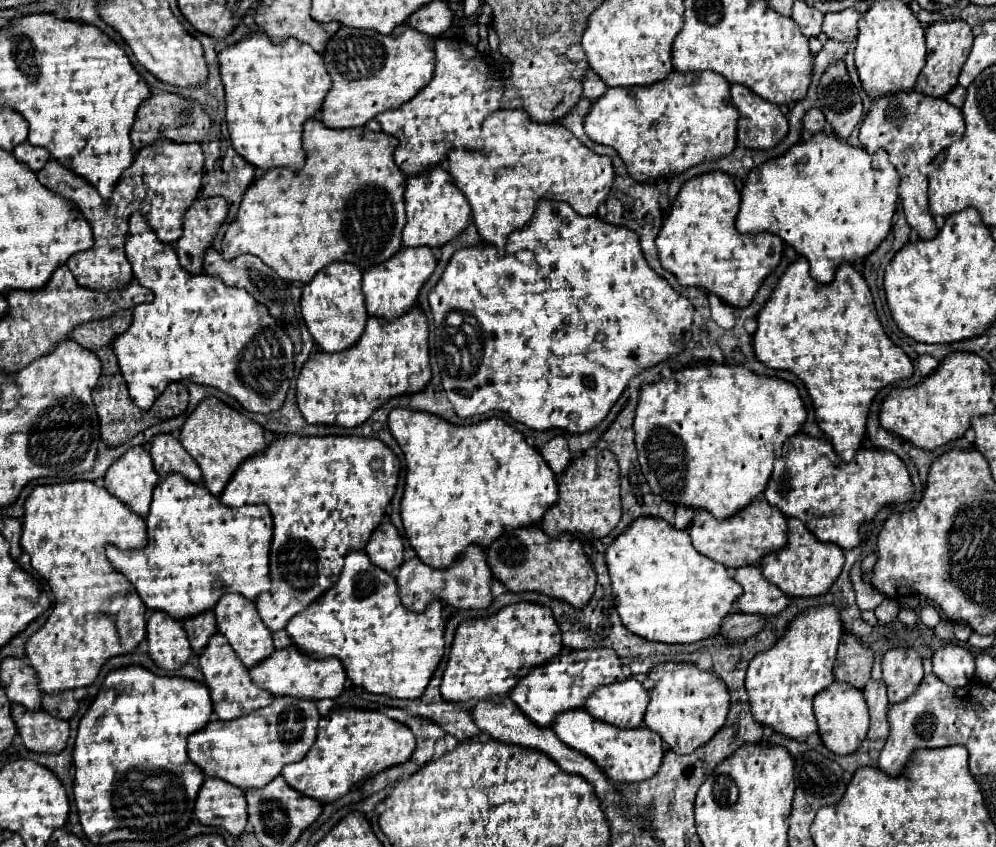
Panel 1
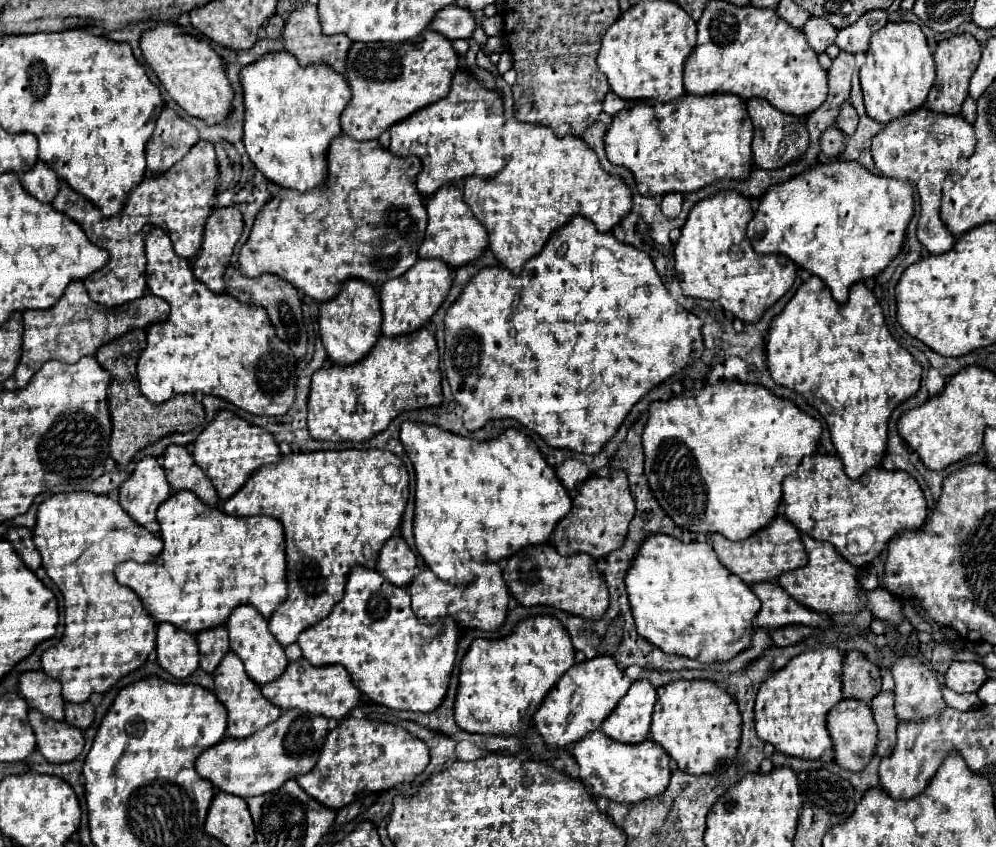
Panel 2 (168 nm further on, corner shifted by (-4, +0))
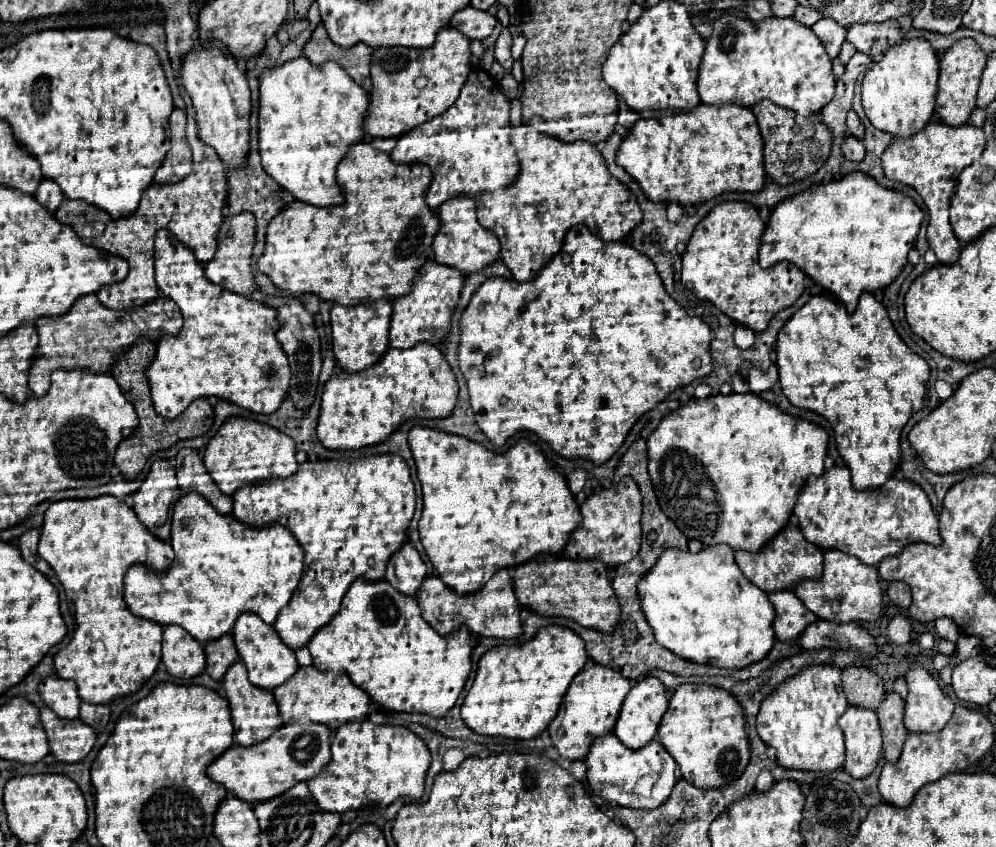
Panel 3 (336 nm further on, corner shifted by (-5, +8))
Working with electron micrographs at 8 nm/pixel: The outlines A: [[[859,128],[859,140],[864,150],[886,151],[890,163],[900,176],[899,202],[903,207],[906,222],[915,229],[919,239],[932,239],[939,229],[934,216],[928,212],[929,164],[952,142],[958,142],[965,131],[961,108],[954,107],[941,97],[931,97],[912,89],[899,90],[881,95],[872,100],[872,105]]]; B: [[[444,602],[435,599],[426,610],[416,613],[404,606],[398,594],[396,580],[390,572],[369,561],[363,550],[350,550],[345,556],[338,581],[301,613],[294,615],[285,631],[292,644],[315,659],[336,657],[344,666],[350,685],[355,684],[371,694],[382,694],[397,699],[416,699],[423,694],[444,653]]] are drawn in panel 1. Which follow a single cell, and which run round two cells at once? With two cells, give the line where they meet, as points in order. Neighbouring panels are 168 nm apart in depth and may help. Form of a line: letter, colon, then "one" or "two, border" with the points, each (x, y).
A: one
B: one

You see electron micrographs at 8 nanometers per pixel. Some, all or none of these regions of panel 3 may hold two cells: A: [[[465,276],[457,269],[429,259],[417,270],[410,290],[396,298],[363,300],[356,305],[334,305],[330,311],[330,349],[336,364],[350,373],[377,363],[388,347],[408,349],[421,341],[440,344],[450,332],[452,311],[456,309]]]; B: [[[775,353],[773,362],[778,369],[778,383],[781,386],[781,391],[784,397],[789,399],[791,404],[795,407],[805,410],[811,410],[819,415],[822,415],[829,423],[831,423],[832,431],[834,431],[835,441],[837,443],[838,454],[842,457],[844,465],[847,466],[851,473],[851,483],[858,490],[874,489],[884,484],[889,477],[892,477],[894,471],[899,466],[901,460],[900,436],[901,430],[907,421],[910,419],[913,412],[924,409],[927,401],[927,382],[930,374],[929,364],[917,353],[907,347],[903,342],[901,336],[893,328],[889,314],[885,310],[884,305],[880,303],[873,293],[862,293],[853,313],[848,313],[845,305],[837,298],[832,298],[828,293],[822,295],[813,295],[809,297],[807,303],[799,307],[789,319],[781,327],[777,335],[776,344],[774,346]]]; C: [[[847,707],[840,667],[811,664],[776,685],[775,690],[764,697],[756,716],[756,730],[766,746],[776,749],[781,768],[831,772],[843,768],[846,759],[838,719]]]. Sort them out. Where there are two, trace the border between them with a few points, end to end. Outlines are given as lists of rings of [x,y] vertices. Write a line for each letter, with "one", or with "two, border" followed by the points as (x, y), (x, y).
A: two, border (391, 299), (391, 315), (388, 327), (389, 346)
B: one
C: one

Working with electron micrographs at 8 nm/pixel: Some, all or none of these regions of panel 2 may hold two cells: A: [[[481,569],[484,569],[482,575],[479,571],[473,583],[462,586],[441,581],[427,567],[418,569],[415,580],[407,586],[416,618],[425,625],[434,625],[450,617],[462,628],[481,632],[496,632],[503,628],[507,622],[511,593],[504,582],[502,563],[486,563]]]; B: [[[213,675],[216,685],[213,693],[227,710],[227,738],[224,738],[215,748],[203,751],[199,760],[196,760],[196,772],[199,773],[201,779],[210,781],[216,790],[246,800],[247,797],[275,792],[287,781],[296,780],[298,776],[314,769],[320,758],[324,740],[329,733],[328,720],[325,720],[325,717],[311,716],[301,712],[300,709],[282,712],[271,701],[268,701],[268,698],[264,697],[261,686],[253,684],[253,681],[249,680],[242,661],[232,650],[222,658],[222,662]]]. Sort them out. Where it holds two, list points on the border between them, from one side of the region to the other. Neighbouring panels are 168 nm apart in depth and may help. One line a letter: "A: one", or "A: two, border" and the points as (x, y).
A: one
B: two, border (282, 712), (277, 719), (253, 735), (242, 739), (227, 737)

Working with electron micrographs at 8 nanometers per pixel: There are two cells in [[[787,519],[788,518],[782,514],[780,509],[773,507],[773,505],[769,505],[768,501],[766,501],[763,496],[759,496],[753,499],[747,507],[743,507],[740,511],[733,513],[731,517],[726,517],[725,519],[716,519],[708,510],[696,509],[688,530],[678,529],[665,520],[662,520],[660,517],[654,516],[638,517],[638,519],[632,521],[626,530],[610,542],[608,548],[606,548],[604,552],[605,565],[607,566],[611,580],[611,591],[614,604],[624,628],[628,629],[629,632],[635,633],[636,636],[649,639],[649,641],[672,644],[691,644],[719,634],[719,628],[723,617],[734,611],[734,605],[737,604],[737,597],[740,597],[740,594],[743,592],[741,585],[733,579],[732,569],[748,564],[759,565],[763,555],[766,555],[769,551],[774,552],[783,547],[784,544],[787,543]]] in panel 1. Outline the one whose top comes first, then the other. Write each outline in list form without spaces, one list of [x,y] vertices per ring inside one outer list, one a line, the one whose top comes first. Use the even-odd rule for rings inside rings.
[[[759,496],[747,507],[725,519],[716,519],[708,510],[696,509],[687,531],[692,546],[702,555],[735,569],[748,564],[759,565],[763,555],[783,547],[787,543],[787,519],[780,509],[769,505],[763,496]]]
[[[643,516],[632,521],[604,552],[616,611],[624,628],[636,636],[661,643],[691,644],[719,634],[725,615],[734,611],[743,590],[733,579],[732,569],[712,561],[692,546],[687,529],[678,529],[660,517]]]

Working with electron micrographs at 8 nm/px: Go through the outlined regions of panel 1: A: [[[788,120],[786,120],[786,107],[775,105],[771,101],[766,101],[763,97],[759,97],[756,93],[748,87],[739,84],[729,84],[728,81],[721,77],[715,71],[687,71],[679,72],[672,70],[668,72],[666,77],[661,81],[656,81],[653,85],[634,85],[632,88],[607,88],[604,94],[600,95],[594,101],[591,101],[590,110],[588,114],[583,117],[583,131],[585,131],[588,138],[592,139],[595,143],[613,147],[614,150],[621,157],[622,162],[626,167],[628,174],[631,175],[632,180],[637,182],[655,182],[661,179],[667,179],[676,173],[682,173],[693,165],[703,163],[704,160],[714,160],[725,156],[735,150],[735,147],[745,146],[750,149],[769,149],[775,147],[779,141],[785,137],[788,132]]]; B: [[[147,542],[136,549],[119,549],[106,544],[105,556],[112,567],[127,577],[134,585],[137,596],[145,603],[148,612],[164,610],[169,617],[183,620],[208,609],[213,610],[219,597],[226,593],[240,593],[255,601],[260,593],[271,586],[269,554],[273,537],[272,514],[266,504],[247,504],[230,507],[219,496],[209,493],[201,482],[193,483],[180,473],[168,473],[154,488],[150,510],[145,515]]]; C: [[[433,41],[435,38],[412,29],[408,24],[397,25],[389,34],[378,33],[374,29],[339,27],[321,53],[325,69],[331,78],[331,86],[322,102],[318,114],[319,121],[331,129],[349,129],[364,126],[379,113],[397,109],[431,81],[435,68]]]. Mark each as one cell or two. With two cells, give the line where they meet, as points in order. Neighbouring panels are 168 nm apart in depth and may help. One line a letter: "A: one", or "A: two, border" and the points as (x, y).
A: two, border (729, 84), (728, 96), (738, 114), (736, 122), (736, 142), (738, 144)
B: one
C: one

